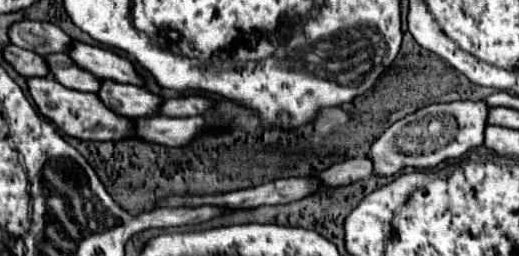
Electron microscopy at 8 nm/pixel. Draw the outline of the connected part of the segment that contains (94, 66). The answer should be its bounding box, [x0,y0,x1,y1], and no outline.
[68,41,146,87]

